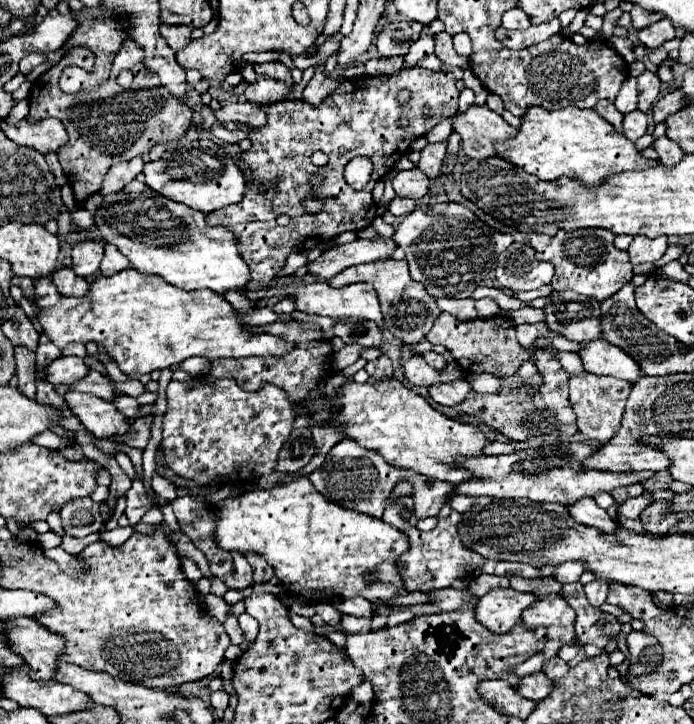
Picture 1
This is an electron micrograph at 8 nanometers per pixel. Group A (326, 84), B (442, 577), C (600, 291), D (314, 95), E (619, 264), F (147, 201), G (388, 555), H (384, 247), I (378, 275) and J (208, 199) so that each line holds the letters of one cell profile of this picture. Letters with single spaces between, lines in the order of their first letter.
A D
B
C E
F
G
H
I
J

